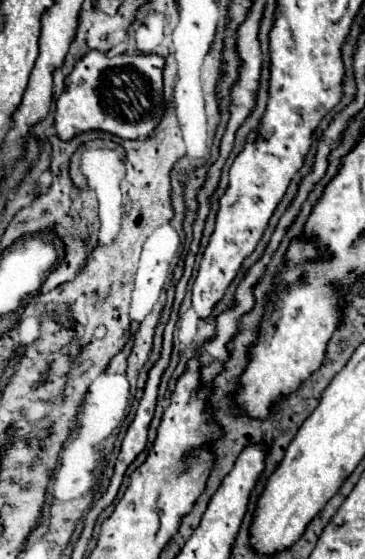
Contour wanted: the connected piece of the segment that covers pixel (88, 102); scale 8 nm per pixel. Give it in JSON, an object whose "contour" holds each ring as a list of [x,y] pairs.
{"contour":[[[90,50],[66,78],[66,90],[56,102],[54,126],[60,140],[100,130],[124,140],[146,140],[164,116],[164,72],[166,60],[160,54],[118,54],[108,56]]]}

